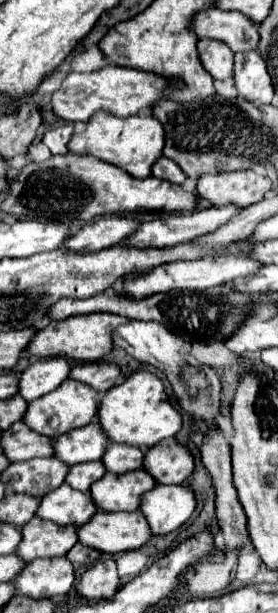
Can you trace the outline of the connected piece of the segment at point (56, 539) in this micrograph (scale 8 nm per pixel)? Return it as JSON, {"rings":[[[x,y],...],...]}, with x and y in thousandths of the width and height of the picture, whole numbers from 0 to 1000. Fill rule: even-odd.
{"rings":[[[137,845],[86,855],[72,868],[79,881],[58,894],[58,907],[86,917],[237,907],[237,900],[281,884],[266,858],[194,858],[194,852],[137,852]]]}

